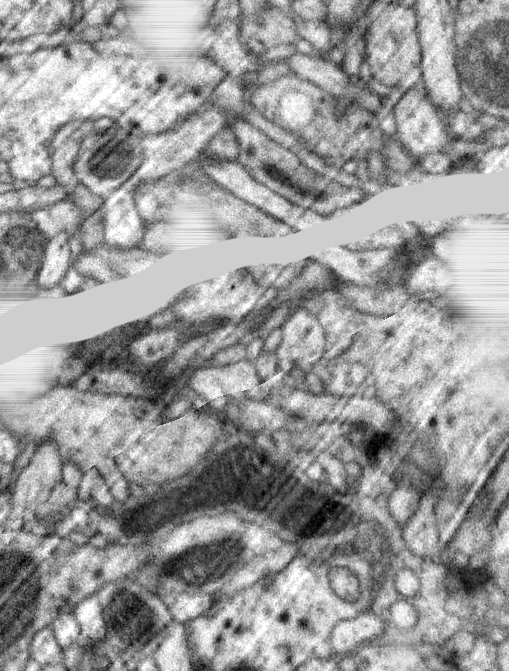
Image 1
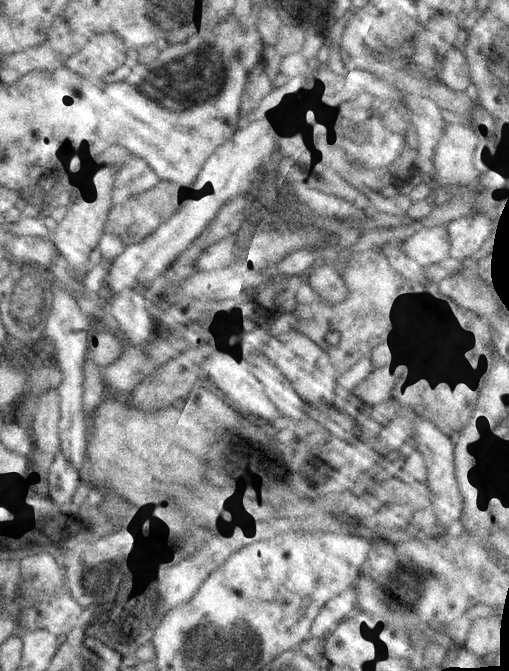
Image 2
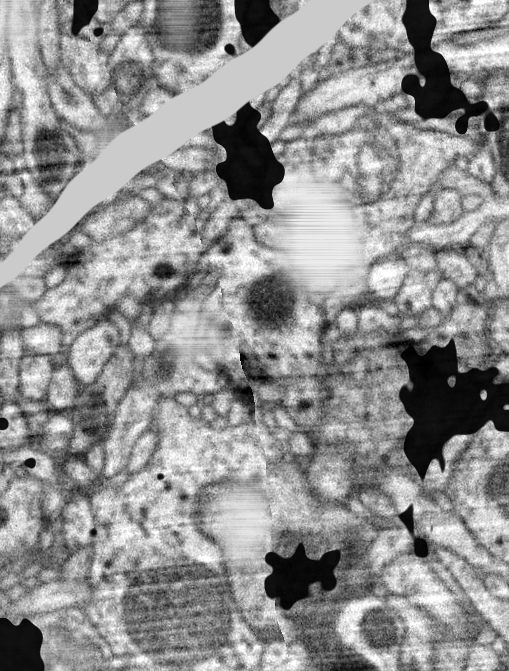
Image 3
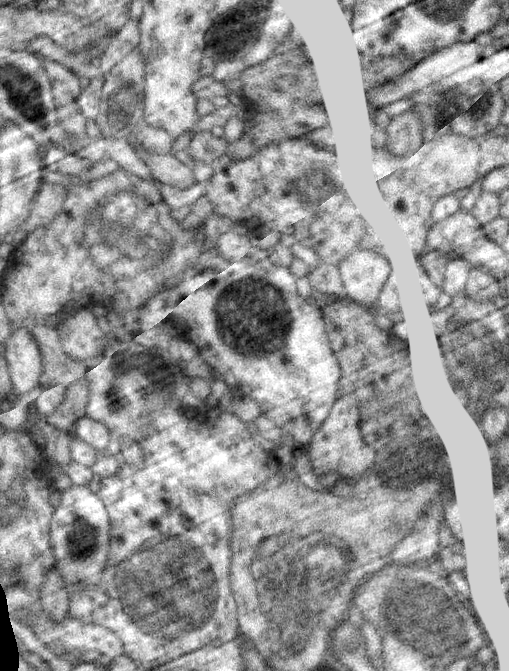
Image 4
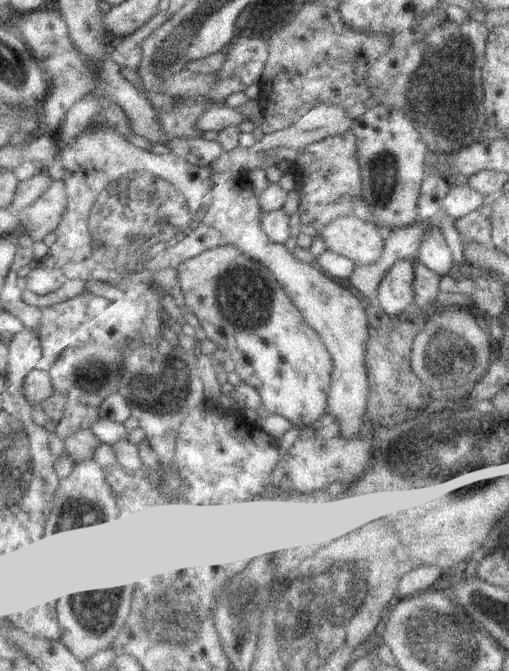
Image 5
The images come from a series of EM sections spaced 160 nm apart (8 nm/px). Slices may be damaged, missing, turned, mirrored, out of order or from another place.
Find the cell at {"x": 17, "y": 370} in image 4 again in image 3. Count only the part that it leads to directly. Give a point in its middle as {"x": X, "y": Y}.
{"x": 85, "y": 355}

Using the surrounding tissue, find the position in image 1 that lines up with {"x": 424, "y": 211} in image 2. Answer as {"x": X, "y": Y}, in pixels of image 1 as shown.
{"x": 406, "y": 250}

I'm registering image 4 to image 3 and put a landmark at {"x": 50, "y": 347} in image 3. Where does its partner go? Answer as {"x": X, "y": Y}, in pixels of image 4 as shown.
{"x": 1, "y": 336}

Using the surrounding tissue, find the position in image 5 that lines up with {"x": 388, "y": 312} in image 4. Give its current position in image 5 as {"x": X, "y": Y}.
{"x": 392, "y": 293}

